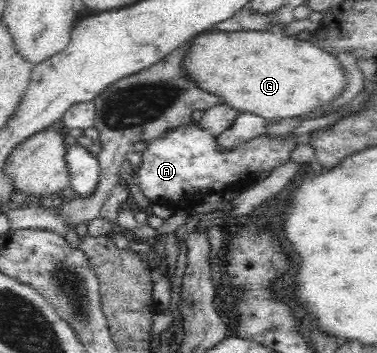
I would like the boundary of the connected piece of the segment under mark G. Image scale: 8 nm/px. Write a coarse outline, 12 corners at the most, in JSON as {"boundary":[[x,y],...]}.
{"boundary":[[282,31],[200,33],[183,68],[239,112],[292,118],[346,88]]}

